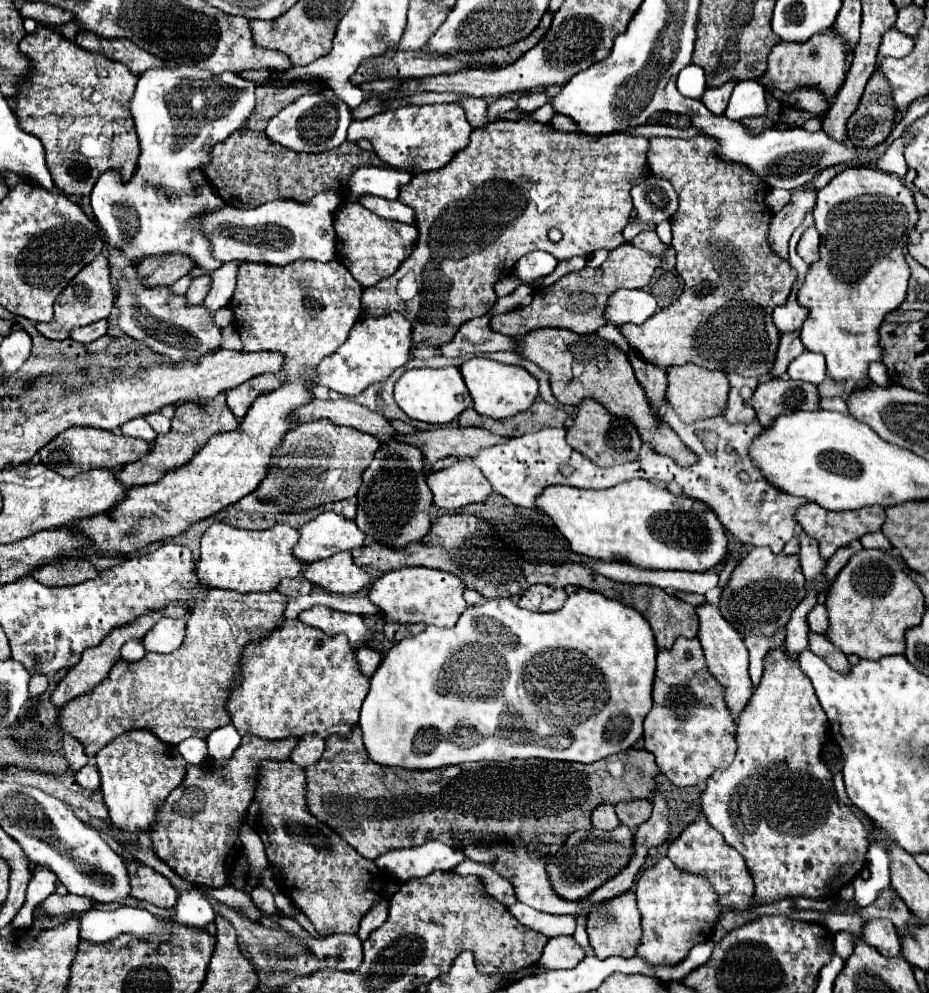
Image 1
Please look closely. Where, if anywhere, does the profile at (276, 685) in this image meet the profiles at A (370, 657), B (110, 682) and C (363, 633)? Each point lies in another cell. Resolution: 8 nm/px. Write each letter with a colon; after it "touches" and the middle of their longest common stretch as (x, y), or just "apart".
A: touches (358, 665)
B: touches (238, 668)
C: touches (328, 634)

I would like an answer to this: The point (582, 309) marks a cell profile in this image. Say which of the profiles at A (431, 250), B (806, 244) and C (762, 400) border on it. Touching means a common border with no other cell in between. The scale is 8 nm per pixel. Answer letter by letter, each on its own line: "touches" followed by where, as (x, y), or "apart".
A: touches (618, 246)
B: apart
C: apart

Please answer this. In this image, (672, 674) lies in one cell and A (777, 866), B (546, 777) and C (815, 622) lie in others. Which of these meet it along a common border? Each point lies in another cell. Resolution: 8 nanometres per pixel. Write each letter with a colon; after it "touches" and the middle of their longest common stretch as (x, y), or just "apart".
A: touches (734, 756)
B: touches (654, 758)
C: apart

